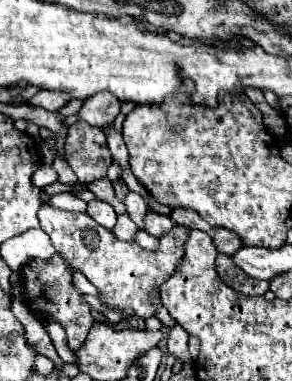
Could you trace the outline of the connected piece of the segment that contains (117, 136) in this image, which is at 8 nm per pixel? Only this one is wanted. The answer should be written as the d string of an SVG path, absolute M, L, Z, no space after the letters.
M110 123L106 127L106 137L108 137L108 147L110 147L110 153L112 153L112 159L120 163L120 167L124 169L128 165L128 149L126 149L126 143L122 139L122 133L118 133L114 129L114 123Z

